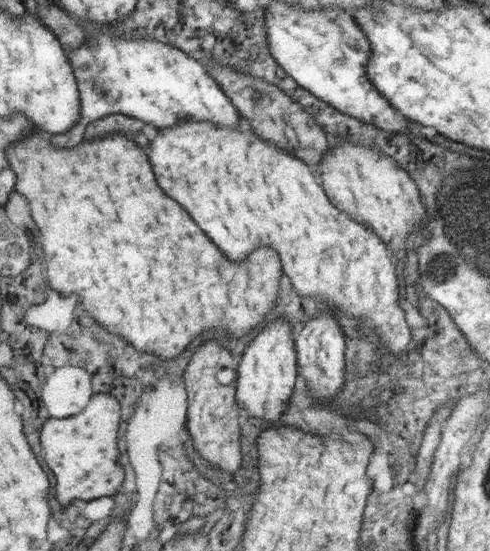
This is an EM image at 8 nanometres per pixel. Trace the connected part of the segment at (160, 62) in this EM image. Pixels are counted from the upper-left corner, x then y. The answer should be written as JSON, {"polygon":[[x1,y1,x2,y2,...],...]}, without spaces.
{"polygon":[[105,31,69,53,81,91,82,119,70,132,52,138,54,144,78,145,90,124,112,115,138,118,158,130,178,126,186,120,208,120,226,127,238,123,237,106,230,103,204,63,157,38,119,32,116,36]]}

